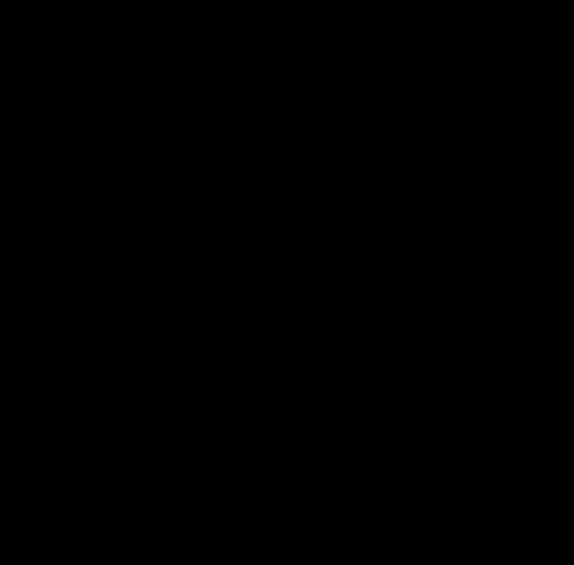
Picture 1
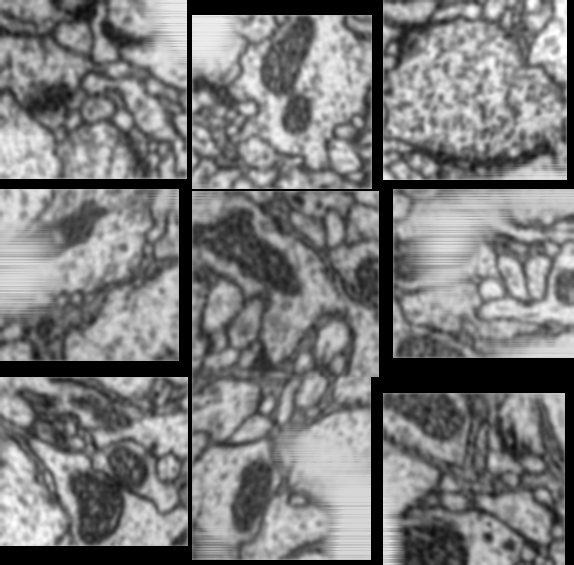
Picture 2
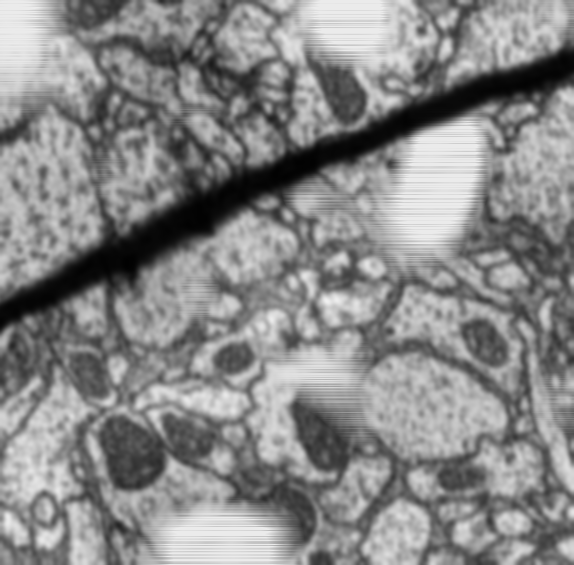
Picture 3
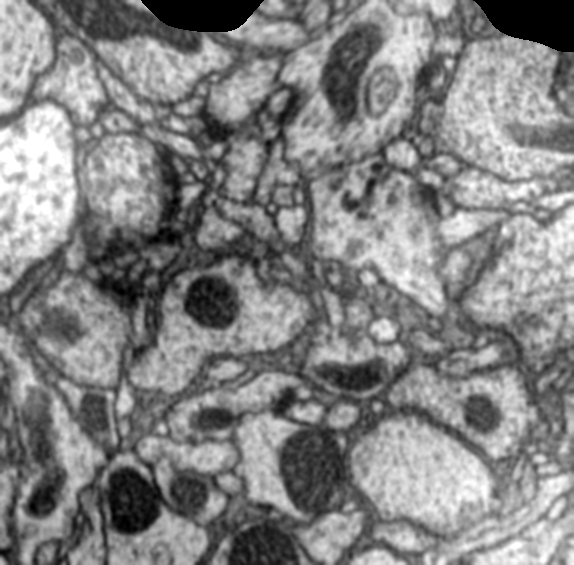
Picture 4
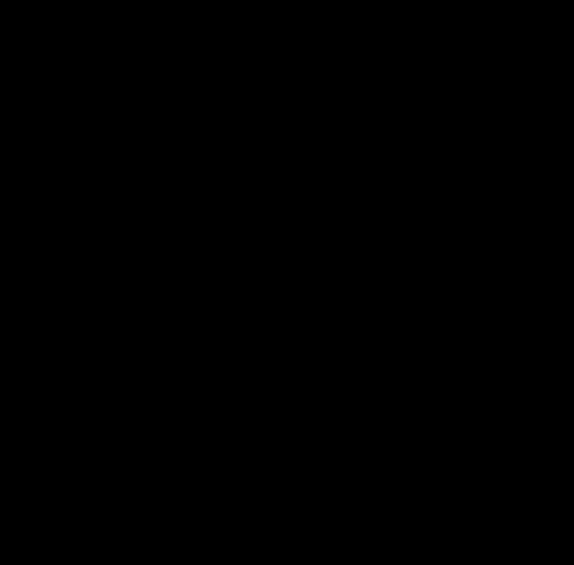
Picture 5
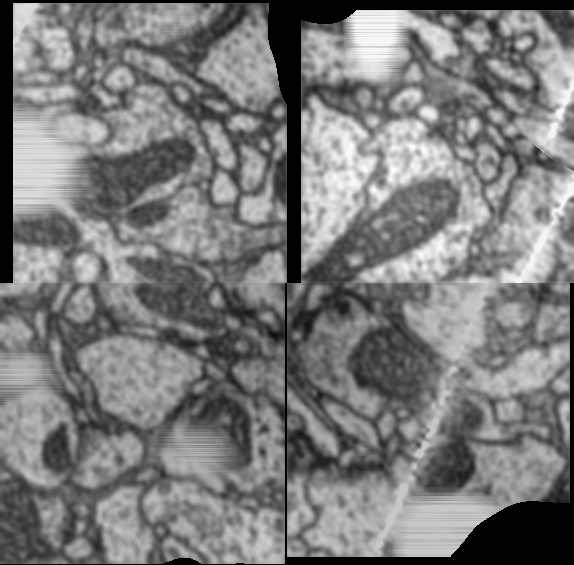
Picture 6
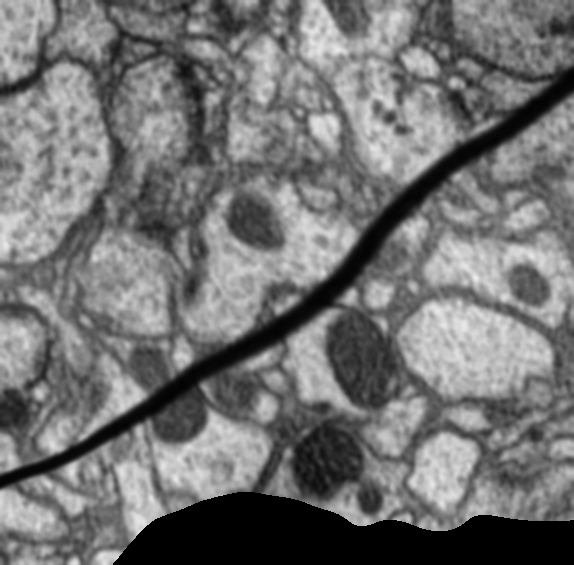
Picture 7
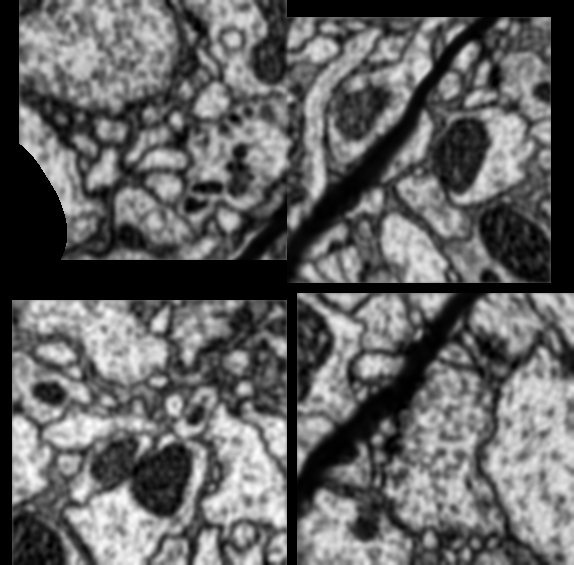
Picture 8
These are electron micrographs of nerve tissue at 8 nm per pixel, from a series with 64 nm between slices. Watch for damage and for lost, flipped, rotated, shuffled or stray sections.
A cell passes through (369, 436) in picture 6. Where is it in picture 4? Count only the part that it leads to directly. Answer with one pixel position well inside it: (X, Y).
(145, 548)

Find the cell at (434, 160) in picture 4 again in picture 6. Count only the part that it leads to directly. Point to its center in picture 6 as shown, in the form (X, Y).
(151, 63)

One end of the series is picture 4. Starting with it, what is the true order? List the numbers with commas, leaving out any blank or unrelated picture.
4, 7, 3, 8, 2, 6

